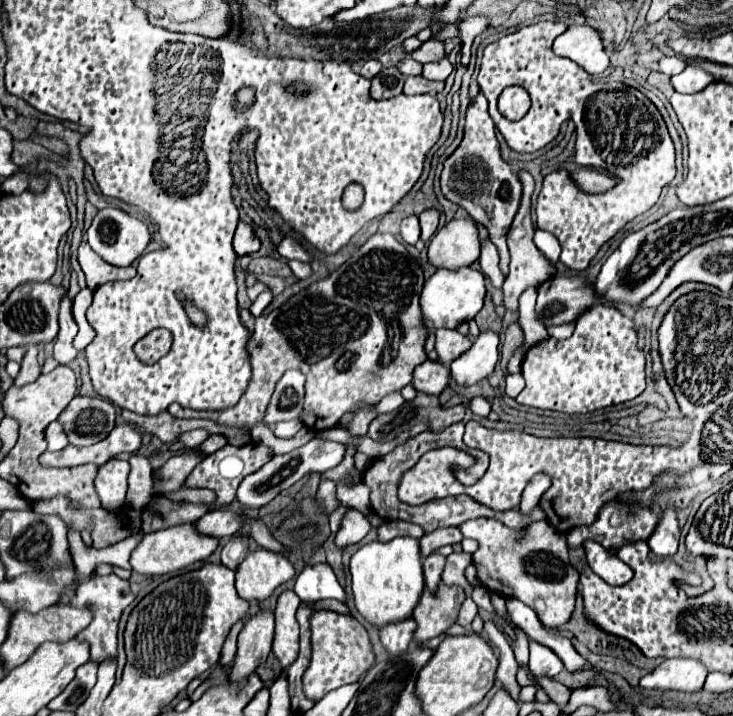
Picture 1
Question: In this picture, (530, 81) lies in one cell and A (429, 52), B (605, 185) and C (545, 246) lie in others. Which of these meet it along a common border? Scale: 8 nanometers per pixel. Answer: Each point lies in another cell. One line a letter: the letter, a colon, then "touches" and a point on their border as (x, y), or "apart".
A: apart
B: touches (599, 170)
C: touches (555, 238)

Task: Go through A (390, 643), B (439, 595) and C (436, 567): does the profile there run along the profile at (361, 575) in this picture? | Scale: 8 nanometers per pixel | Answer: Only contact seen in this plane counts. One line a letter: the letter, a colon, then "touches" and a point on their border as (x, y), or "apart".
A: touches (395, 622)
B: touches (418, 600)
C: touches (423, 573)

